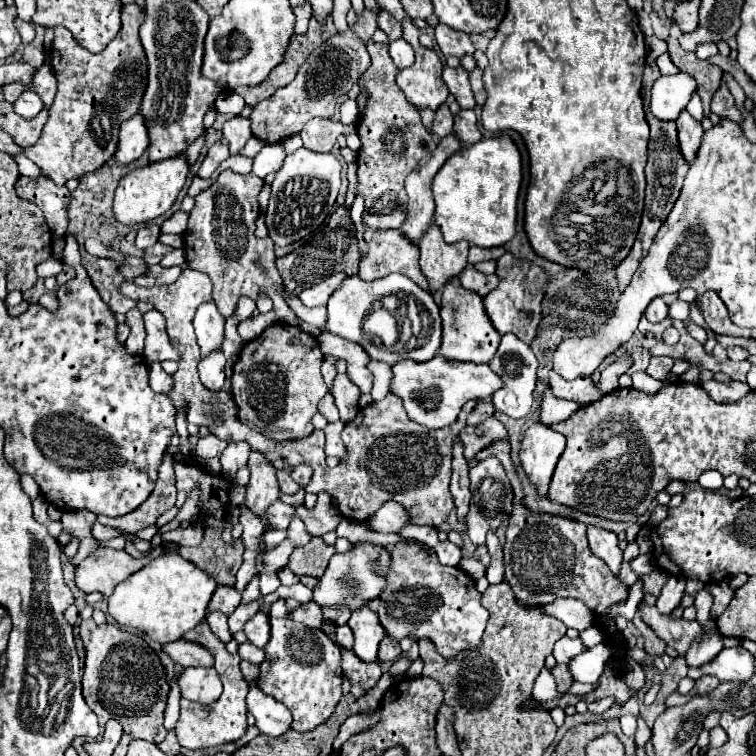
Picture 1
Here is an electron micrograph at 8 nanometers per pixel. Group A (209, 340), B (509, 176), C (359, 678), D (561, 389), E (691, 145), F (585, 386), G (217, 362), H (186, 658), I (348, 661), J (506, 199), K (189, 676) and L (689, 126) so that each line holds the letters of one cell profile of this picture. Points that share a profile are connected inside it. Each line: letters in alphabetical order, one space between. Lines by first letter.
A
B J
C I
D F
E L
G
H
K

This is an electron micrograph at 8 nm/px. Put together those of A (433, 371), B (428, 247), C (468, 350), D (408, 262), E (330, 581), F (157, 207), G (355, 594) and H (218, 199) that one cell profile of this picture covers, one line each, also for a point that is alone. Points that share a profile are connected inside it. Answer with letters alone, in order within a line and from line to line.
A
B
C
D
E G
F
H

